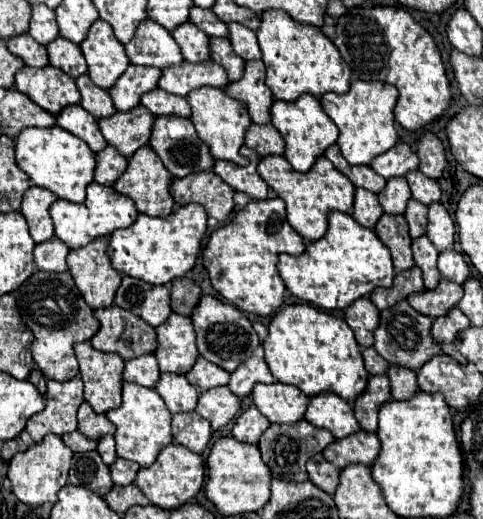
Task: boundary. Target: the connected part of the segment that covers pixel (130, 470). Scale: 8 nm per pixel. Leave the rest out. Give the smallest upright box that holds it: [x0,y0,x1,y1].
[110,458,140,486]

